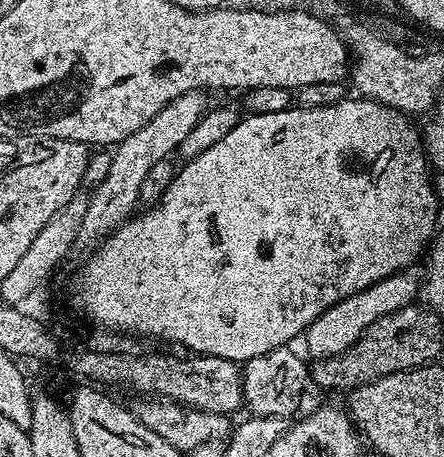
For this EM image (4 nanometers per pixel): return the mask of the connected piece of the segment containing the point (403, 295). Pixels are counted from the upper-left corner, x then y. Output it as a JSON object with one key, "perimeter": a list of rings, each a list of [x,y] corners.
{"perimeter":[[[409,269],[386,277],[323,311],[302,336],[302,343],[308,346],[312,357],[337,355],[350,349],[358,341],[358,337],[362,337],[364,330],[374,325],[374,321],[409,306],[415,300],[412,299],[415,295],[417,298],[422,287],[421,276],[419,274],[416,276],[414,272],[415,270]]]}

